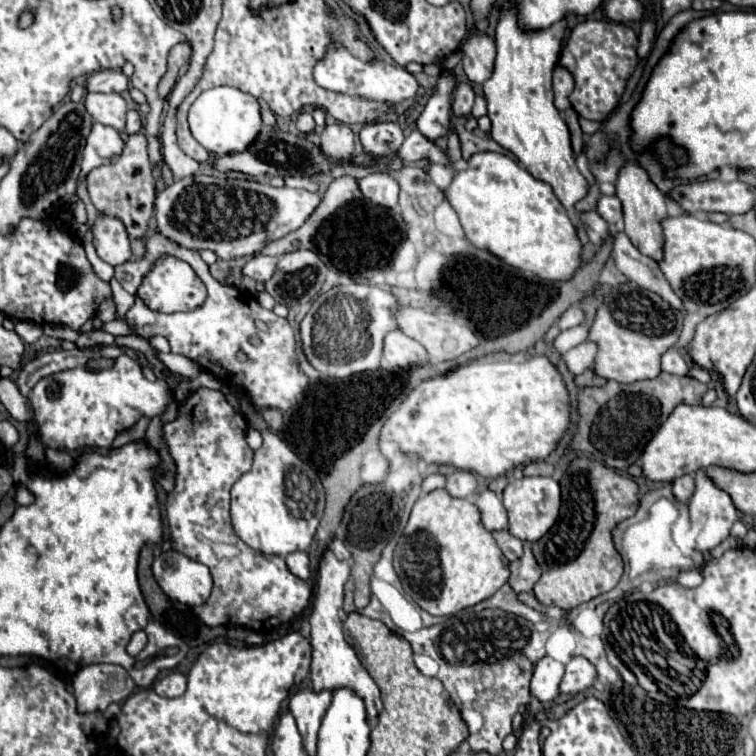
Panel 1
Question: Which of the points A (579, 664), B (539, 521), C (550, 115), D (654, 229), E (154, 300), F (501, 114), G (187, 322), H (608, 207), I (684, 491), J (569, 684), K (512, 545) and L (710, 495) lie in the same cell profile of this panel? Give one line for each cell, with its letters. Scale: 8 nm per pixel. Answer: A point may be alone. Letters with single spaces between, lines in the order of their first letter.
A J
B
C F
D
E
G
H
I
K
L

